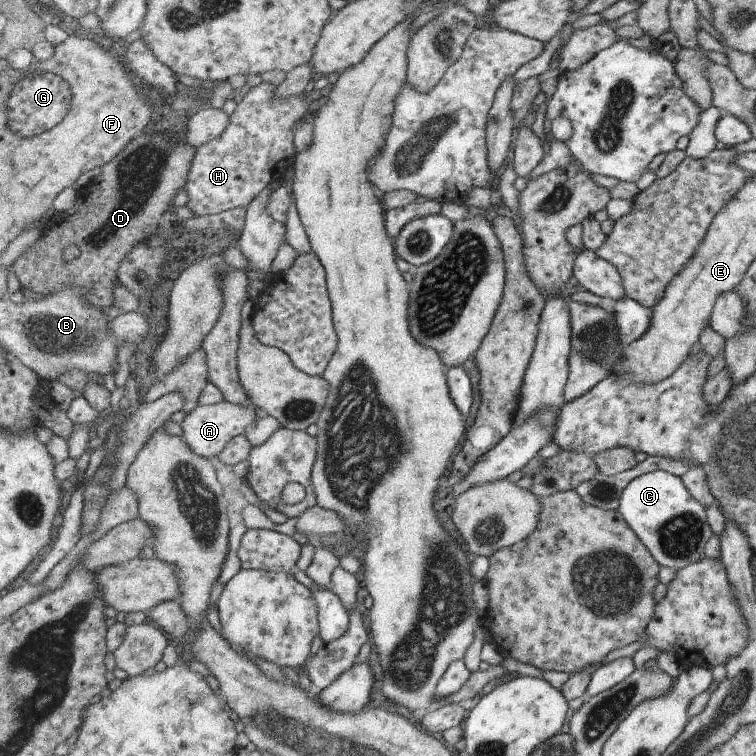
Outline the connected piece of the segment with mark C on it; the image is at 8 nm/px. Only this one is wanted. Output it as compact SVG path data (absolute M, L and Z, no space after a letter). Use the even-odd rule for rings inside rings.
M654 471L636 477L623 490L618 510L660 566L667 566L678 572L687 564L692 564L694 561L699 561L705 557L704 548L706 548L706 542L713 532L706 520L705 508L692 497L679 476L665 471Z

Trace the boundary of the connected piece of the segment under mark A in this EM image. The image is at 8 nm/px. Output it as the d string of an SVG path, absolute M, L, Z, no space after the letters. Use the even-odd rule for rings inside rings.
M226 399L217 405L198 407L191 412L182 424L186 442L200 455L207 459L220 457L228 443L240 435L246 435L255 428L262 415L252 405L236 404Z

